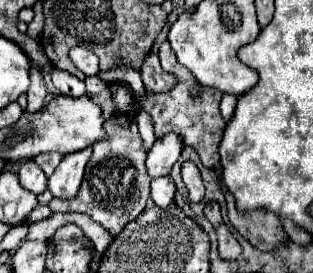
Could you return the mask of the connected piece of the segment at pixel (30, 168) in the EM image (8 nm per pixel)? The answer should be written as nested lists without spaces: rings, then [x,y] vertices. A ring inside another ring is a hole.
[[[31,159],[31,161],[25,161],[19,169],[19,181],[25,189],[33,191],[35,195],[43,193],[47,189],[47,177],[45,173],[39,169],[39,165]]]

